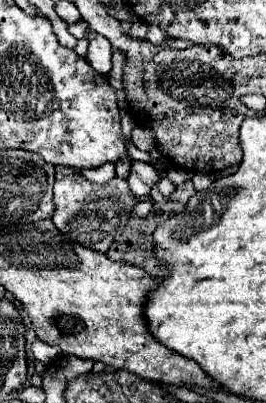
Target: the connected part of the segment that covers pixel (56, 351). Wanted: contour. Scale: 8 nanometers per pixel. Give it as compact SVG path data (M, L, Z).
M34 341L32 343L32 355L36 361L42 361L42 363L52 363L54 359L58 359L60 355L60 347L52 347L52 345L46 345L42 341Z

